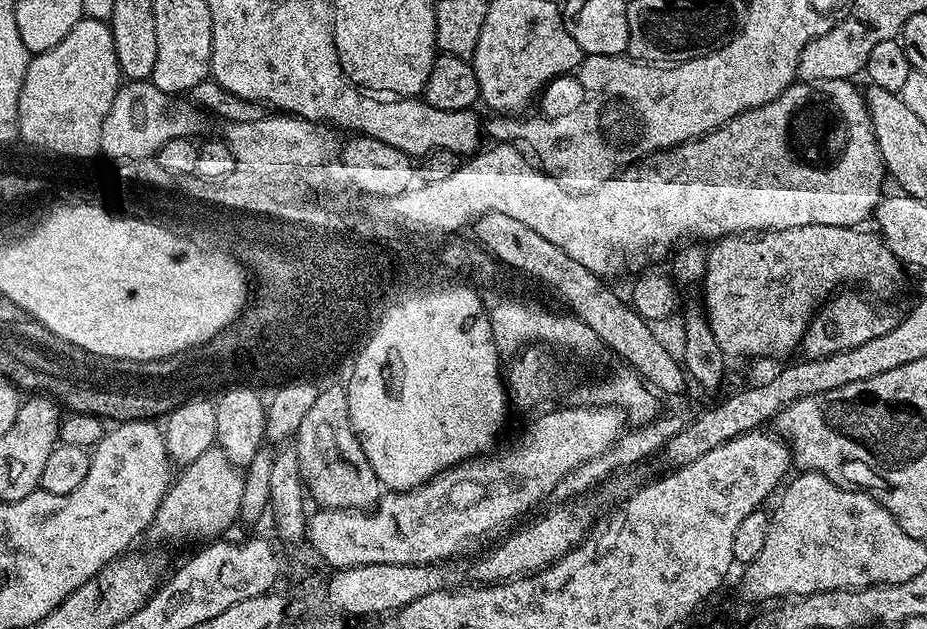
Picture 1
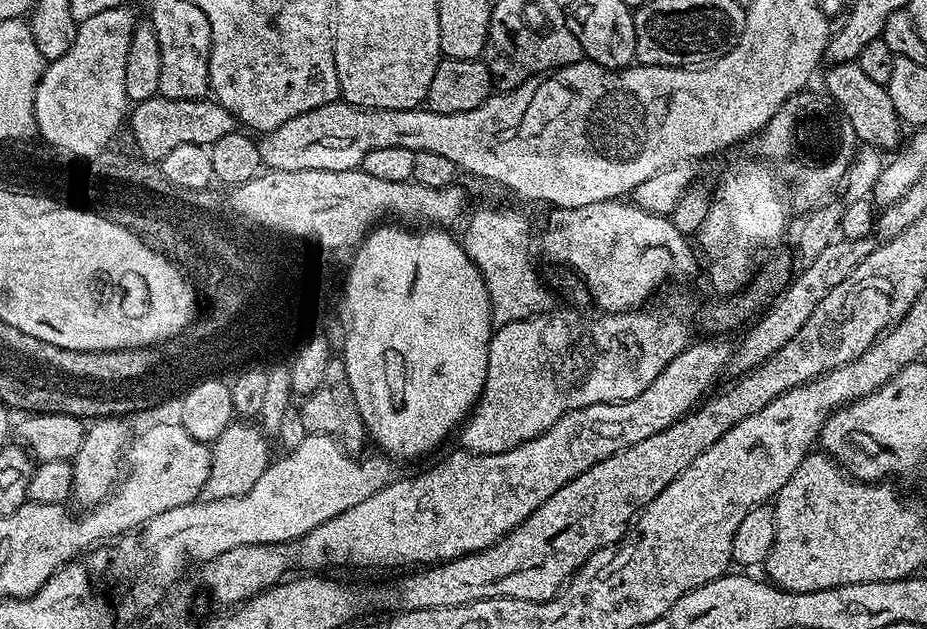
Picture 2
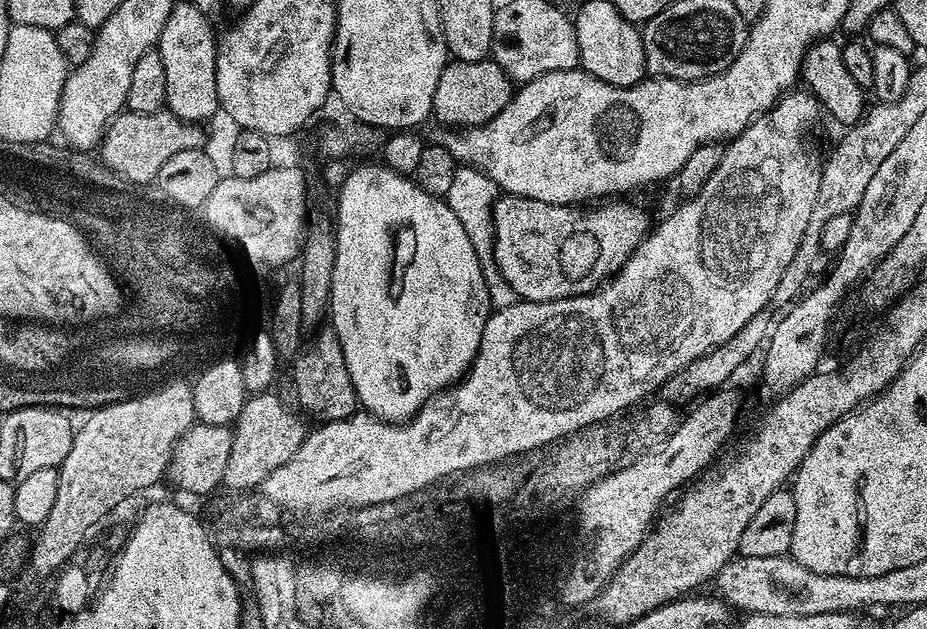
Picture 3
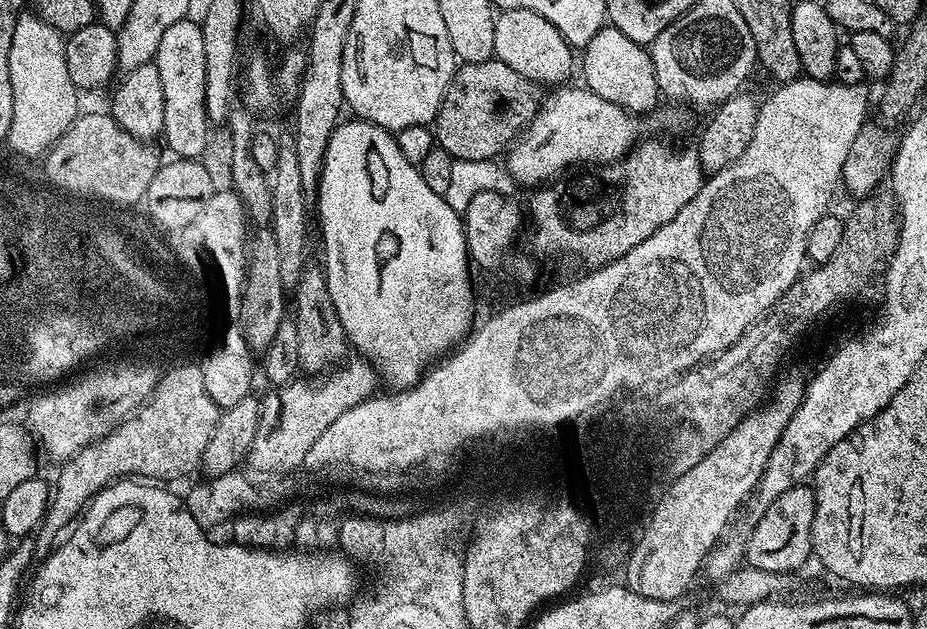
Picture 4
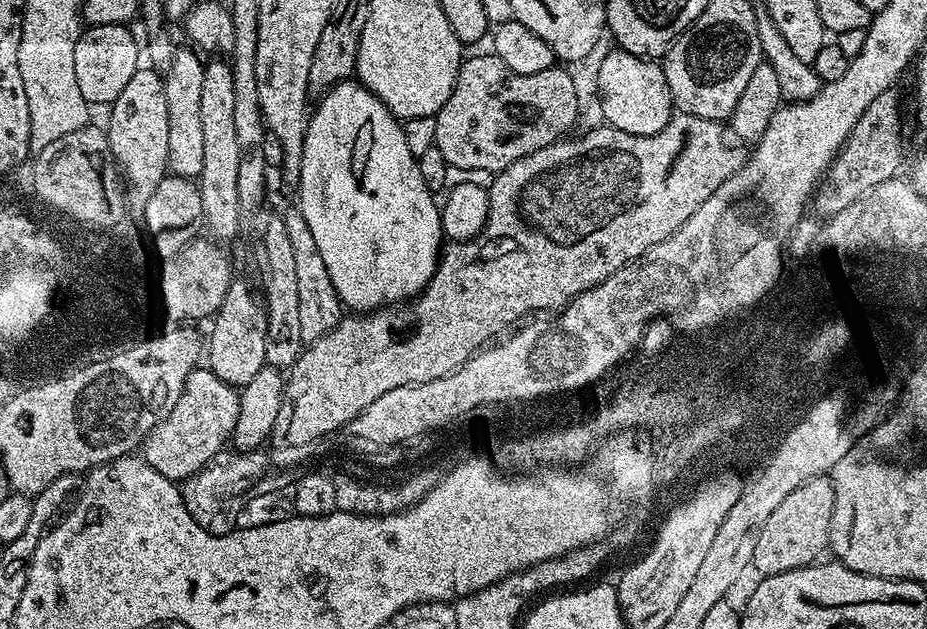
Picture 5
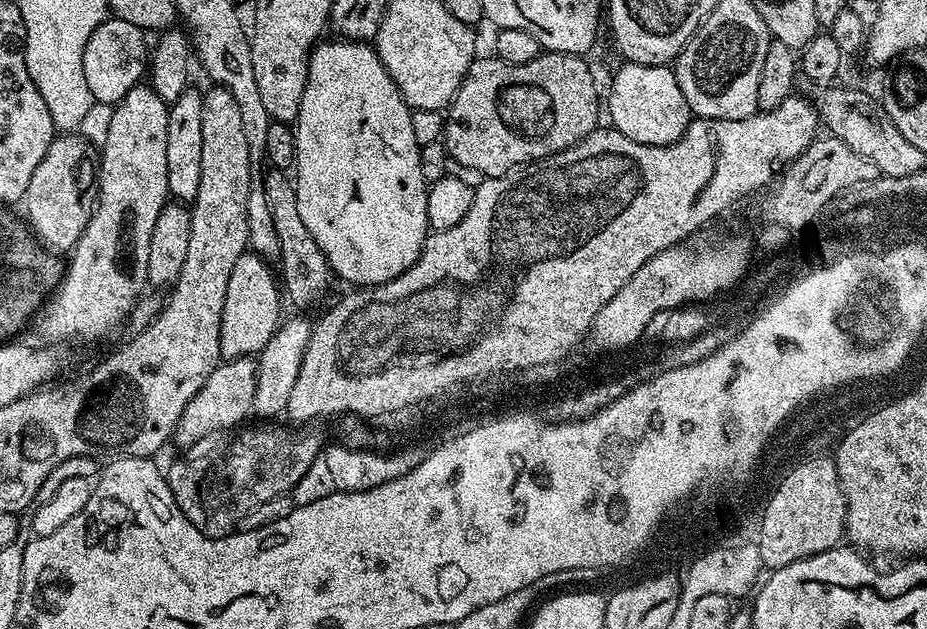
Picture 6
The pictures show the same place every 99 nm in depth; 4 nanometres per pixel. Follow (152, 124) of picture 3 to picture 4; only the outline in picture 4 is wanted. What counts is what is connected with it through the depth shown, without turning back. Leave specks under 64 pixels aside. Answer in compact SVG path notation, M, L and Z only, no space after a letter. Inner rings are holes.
M107 111L88 112L77 115L76 120L58 138L58 142L48 149L43 157L44 176L51 187L66 184L72 188L84 188L87 191L101 192L101 195L113 196L120 200L133 200L136 196L149 195L152 179L158 167L156 152L151 143L139 140L126 131Z

